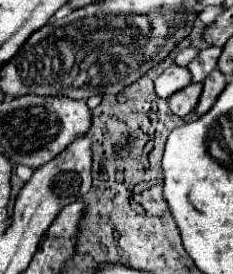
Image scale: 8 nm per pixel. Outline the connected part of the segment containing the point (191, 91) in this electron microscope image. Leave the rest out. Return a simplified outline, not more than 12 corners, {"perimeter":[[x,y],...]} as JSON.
{"perimeter":[[188,84],[168,98],[176,116],[190,114],[202,84]]}

